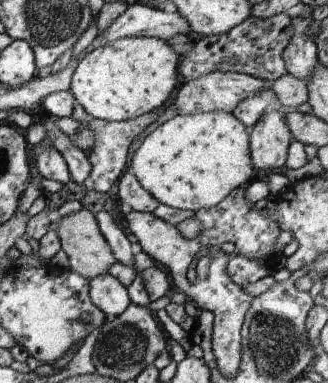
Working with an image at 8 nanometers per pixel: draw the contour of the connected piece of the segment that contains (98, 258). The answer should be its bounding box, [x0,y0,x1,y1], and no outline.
[56,207,117,280]

